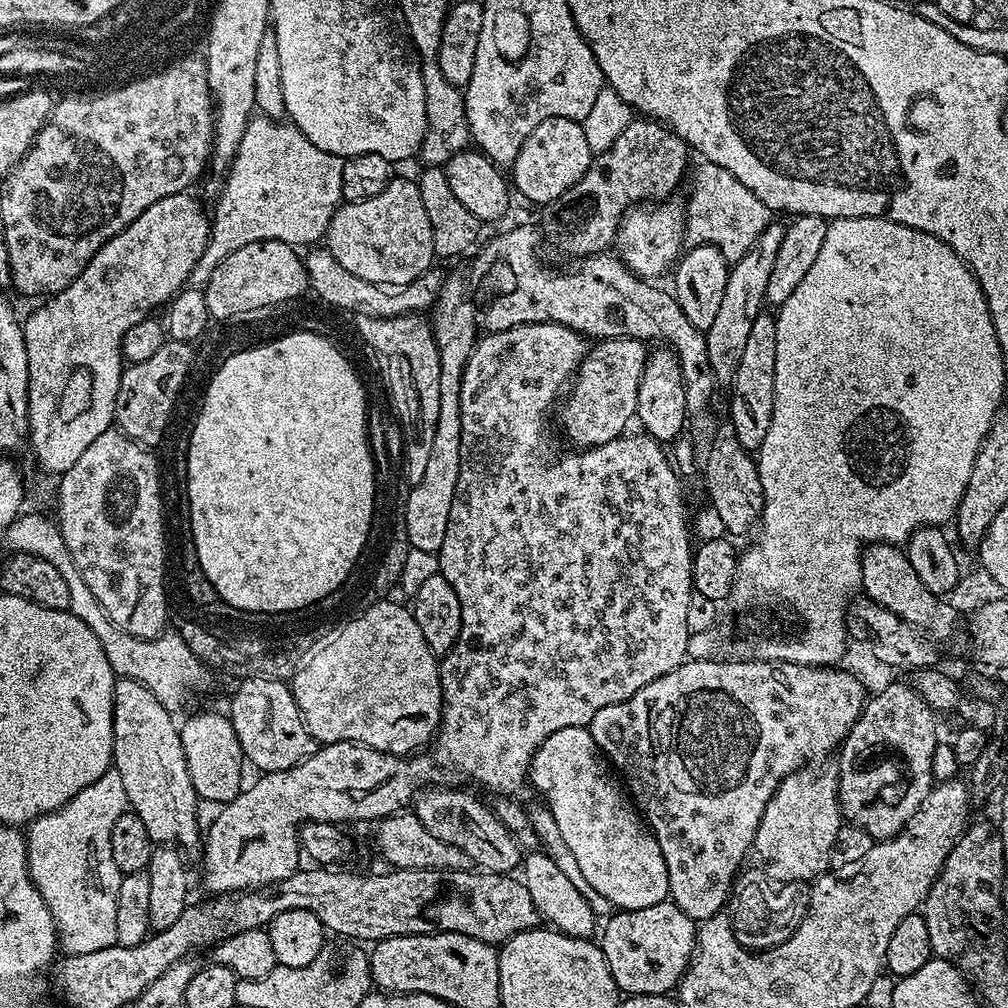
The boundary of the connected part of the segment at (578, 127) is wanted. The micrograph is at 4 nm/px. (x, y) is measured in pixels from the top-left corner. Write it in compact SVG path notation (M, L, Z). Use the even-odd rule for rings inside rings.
M555 116L534 126L526 142L522 142L522 150L518 150L518 158L510 169L510 180L515 191L517 188L530 203L543 206L562 198L562 194L566 194L566 190L570 190L570 186L574 186L574 182L586 174L593 159L583 123Z

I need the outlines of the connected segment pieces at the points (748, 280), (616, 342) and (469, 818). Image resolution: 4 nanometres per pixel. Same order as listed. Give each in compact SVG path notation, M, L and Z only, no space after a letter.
M783 223L767 224L748 252L729 267L718 315L714 317L714 322L710 322L706 333L706 354L710 354L710 370L717 385L731 385L734 374L738 374L738 362L742 359L742 349L750 335L750 326L754 326L754 318L758 318L766 304L767 283L774 267L775 255L782 243L784 229Z
M629 335L615 336L613 340L602 340L592 345L585 351L584 361L576 369L576 375L571 381L572 393L563 397L560 408L560 424L568 435L569 445L577 449L595 448L598 444L605 444L611 440L625 435L628 423L633 423L638 402L638 386L644 373L644 363L648 361L649 349L645 341L635 339Z
M429 786L414 800L414 814L438 838L438 842L450 842L458 846L462 854L471 858L477 869L486 872L512 874L521 867L522 845L512 831L503 824L491 807L456 786Z

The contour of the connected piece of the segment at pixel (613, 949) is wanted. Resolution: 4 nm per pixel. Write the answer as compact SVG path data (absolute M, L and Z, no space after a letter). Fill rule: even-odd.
M666 899L642 910L617 911L607 917L606 923L602 939L604 957L621 993L663 996L679 985L696 951L697 921L691 920L671 899Z

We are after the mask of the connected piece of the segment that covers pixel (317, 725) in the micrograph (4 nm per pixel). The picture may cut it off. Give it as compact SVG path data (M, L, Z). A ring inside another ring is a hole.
M383 598L358 613L347 623L341 625L336 635L329 636L321 643L320 647L295 669L290 676L290 687L294 694L294 702L298 702L298 710L304 719L306 730L312 739L321 745L337 744L338 742L350 742L351 744L365 744L367 748L389 752L395 756L410 756L419 753L425 746L431 745L439 727L440 711L444 709L444 699L442 698L442 686L440 685L440 666L438 658L426 646L426 638L422 638L422 630L418 630L418 622L414 622L411 607L395 604L391 598Z

